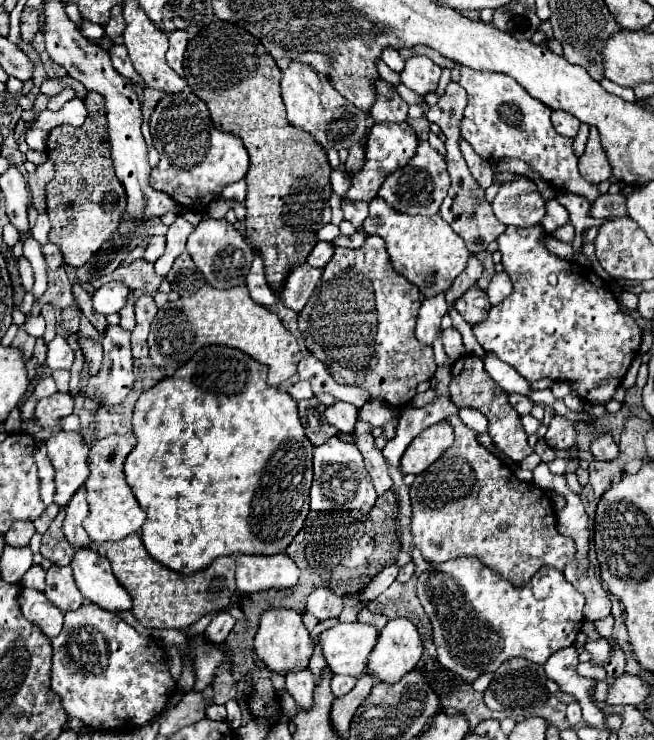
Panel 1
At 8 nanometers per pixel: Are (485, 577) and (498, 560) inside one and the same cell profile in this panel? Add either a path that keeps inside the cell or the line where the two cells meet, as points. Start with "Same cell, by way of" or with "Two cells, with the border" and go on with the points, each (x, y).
Two cells, with the border (466, 557), (481, 560), (483, 564), (492, 568), (495, 572), (499, 572), (499, 574), (502, 574), (507, 580), (515, 584)

